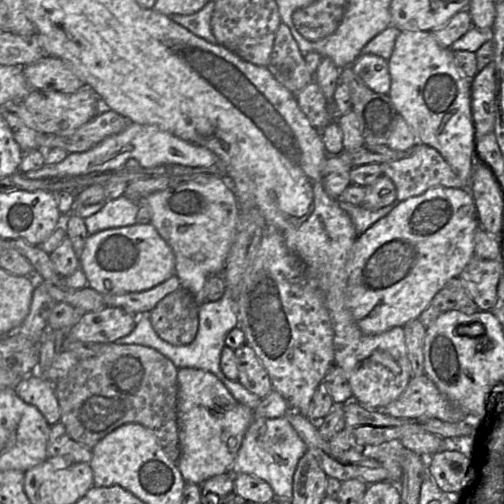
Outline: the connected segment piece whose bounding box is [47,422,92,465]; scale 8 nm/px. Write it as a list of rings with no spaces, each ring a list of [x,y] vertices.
[[[61,422],[50,427],[47,443],[48,459],[65,459],[70,465],[75,463],[90,463],[92,449],[74,441]]]

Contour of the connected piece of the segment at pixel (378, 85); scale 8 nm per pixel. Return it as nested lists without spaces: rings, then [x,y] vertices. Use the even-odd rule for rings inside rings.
[[[362,54],[351,65],[371,90],[376,93],[388,94],[390,90],[390,74],[388,62],[374,54]]]

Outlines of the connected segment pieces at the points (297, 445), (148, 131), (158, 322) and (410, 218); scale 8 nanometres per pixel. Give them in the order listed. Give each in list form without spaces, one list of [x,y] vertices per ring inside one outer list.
[[[284,416],[274,419],[254,417],[231,467],[231,474],[244,473],[262,479],[269,484],[275,498],[291,501],[293,475],[306,451],[305,442]]]
[[[130,123],[123,131],[105,138],[85,152],[68,153],[60,163],[44,165],[39,170],[23,173],[26,178],[38,180],[52,177],[77,176],[93,172],[117,170],[129,159],[137,160],[143,169],[161,165],[182,165],[187,167],[209,167],[218,157],[209,149],[182,140],[156,126]]]
[[[182,287],[165,296],[149,316],[158,336],[173,346],[188,345],[197,335],[198,305],[192,294]]]
[[[436,186],[428,189],[421,195],[398,202],[388,215],[378,220],[363,234],[359,235],[353,245],[347,263],[347,306],[361,332],[365,335],[376,335],[394,327],[404,327],[408,322],[418,319],[422,312],[428,308],[436,294],[451,279],[459,277],[463,269],[474,257],[474,237],[479,226],[474,198],[467,188]]]

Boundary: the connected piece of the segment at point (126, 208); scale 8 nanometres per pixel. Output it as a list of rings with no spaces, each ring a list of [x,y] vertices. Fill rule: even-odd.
[[[124,195],[105,202],[101,210],[84,219],[89,235],[99,231],[136,224],[140,206]]]

